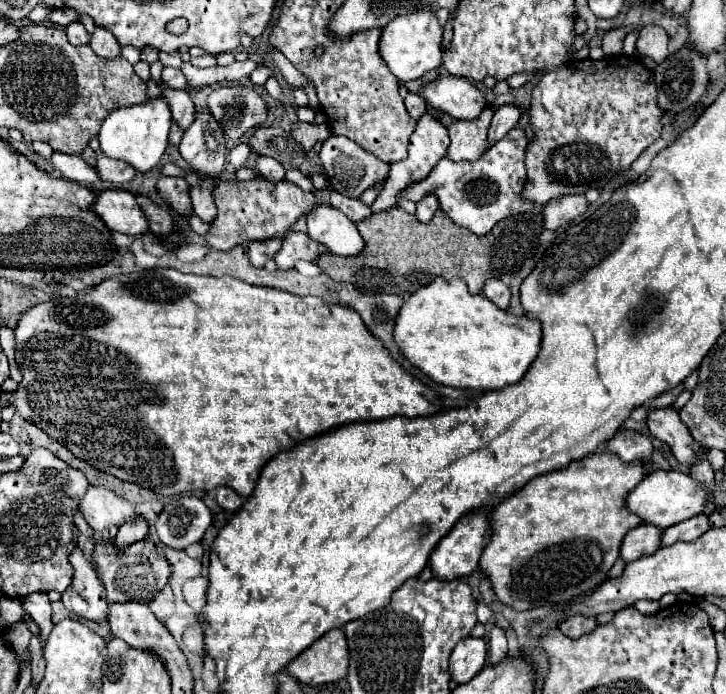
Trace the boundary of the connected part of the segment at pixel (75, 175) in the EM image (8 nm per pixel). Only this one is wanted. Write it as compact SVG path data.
M55 152L51 156L51 164L67 180L79 182L83 186L103 186L103 188L107 188L107 182L103 182L103 178L99 178L99 174L95 174L95 168L91 164L87 164L81 156L69 156L69 154Z

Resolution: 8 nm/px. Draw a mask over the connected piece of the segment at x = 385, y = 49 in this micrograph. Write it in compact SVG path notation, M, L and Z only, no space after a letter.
M415 10L411 14L401 14L393 18L381 32L379 52L387 62L389 70L399 78L399 82L409 82L421 78L427 70L441 66L441 40L443 26L433 10Z

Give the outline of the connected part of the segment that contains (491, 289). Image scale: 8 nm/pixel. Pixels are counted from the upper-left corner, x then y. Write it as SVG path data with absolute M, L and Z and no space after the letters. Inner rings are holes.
M487 280L483 286L483 294L503 310L509 306L511 294L509 294L509 288L501 280Z

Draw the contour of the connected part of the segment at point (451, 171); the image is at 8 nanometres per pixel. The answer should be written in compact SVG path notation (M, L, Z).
M513 128L509 130L507 138L499 140L475 162L451 162L449 158L443 158L425 180L413 182L411 186L401 190L397 194L397 202L419 202L423 196L433 192L437 194L441 208L453 222L463 228L469 228L475 234L487 234L499 220L517 216L533 208L533 202L521 198L521 188L525 184L527 174L523 164L527 142L529 140L525 132L521 128Z

